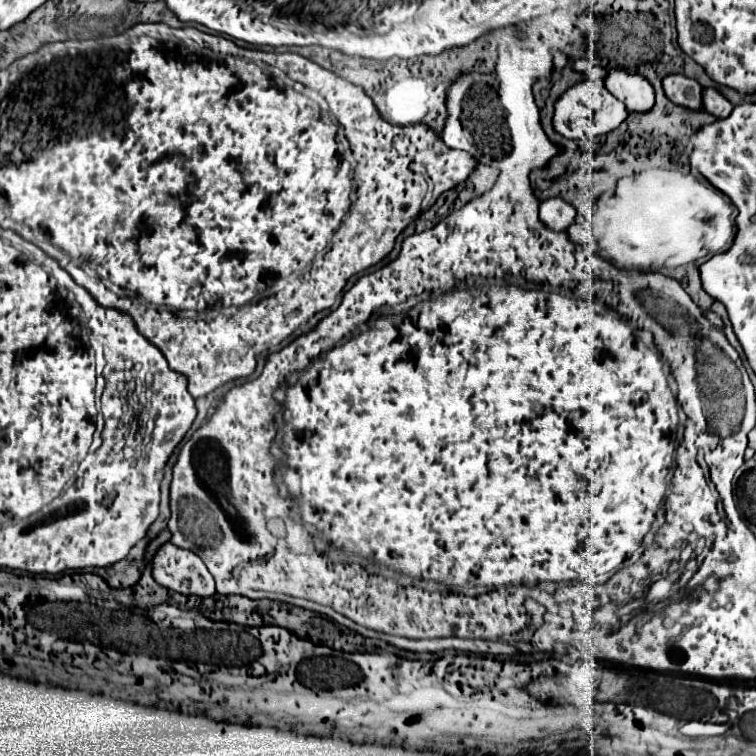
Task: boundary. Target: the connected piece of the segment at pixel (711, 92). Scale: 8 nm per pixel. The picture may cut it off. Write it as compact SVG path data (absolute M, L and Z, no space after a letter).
M708 87L708 89L702 91L702 103L704 103L704 109L706 109L708 113L712 113L714 117L718 117L718 119L728 117L730 111L732 111L732 107L734 107L734 105L732 105L720 91L716 91L714 87Z

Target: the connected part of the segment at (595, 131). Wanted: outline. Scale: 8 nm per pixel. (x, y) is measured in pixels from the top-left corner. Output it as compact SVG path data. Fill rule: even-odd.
M580 81L562 93L554 105L554 131L566 139L594 139L616 129L628 117L626 105L618 101L600 81Z

